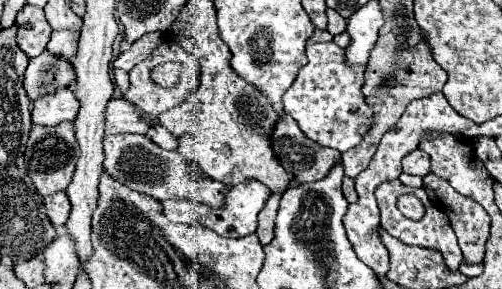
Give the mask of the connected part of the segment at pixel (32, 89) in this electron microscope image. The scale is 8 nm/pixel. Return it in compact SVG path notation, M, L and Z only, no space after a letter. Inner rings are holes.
M43 51L41 55L30 58L23 79L23 87L31 101L51 95L61 87L69 87L75 81L75 67L69 59Z

